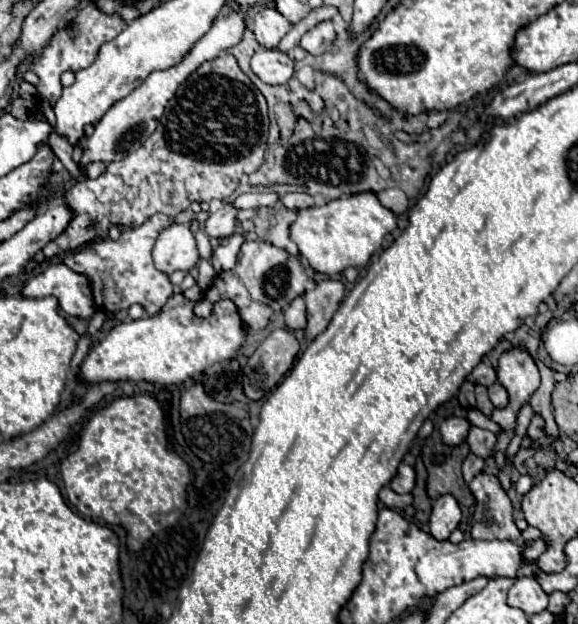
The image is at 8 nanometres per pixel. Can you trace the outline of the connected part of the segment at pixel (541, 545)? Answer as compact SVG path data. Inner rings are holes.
M538 538L538 540L532 540L532 542L526 542L524 550L522 550L522 560L524 562L538 562L540 554L544 554L548 550L548 542L544 538Z

